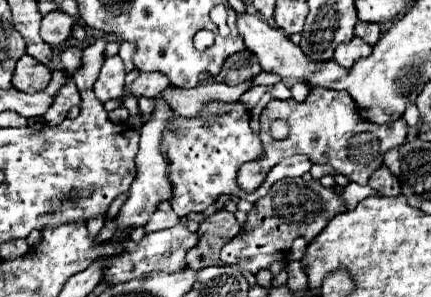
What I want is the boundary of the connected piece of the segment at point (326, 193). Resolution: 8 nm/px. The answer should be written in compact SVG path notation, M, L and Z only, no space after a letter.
M303 177L281 179L273 183L269 195L259 199L255 203L255 209L247 213L247 221L241 227L241 235L237 235L237 239L229 241L221 249L221 261L227 265L239 265L251 273L259 273L261 269L267 269L271 265L269 255L281 259L291 249L295 237L305 237L307 241L311 241L315 235L321 233L321 229L329 223L329 219L345 211L345 205L347 209L353 209L361 199L369 195L375 195L375 191L369 185L349 183L341 191L341 199L345 201L343 203L335 191L323 187L317 179L309 181L305 181Z

